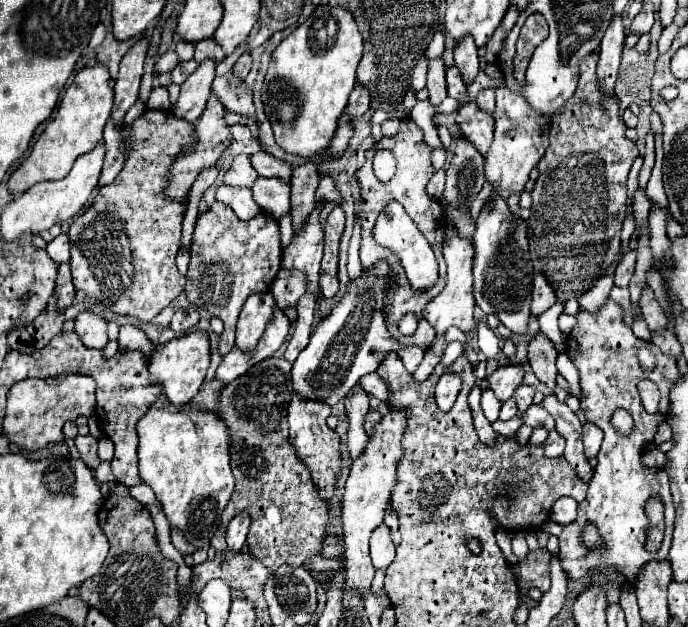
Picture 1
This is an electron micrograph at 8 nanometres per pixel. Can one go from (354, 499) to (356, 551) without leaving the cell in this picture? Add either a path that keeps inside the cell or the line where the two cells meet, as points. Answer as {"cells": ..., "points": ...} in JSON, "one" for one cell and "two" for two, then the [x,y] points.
{"cells":"one","points":[[356,525]]}

